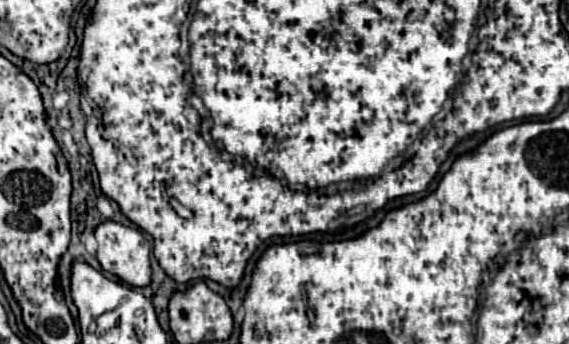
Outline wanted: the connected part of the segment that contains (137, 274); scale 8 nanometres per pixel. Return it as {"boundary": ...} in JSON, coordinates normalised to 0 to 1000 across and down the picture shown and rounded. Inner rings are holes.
{"boundary":[[[186,640],[179,651],[169,657],[165,686],[172,698],[172,727],[169,727],[169,750],[176,762],[176,773],[207,802],[214,820],[228,826],[228,831],[260,831],[267,791],[264,791],[264,703],[253,692],[253,680],[246,669],[214,657],[200,640]]]}

